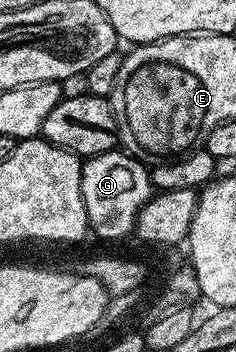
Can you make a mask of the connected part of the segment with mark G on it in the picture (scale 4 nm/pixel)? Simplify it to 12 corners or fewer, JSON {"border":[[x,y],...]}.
{"border":[[123,149],[90,156],[81,173],[90,230],[134,232],[151,171]]}

